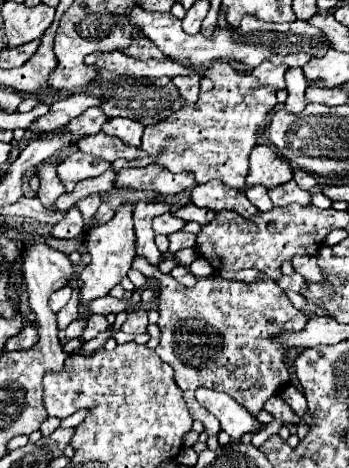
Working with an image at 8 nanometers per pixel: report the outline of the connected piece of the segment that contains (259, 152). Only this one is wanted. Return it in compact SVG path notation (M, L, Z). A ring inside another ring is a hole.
M256 145L250 153L250 173L246 187L264 185L266 189L288 183L292 179L290 163L282 161L270 145Z

